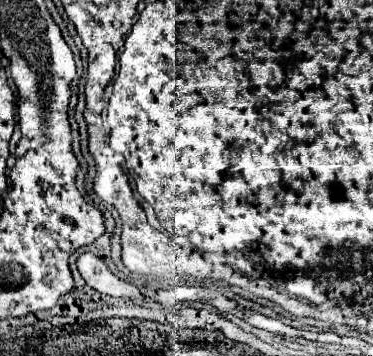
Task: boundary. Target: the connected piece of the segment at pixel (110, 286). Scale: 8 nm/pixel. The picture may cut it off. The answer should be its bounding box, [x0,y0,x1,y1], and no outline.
[76,252,142,300]

